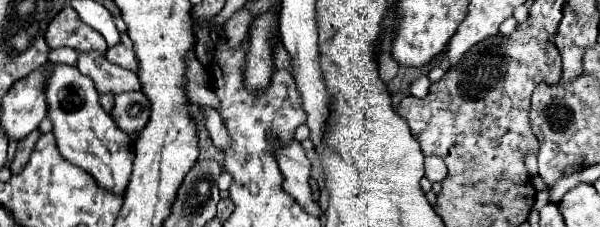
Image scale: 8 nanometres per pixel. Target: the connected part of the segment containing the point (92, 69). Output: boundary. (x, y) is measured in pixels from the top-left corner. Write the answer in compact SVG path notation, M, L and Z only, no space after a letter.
M81 53L77 69L91 77L95 83L97 93L111 93L119 95L123 91L141 91L139 77L131 73L129 69L123 69L121 65L109 63L103 55L99 53Z

